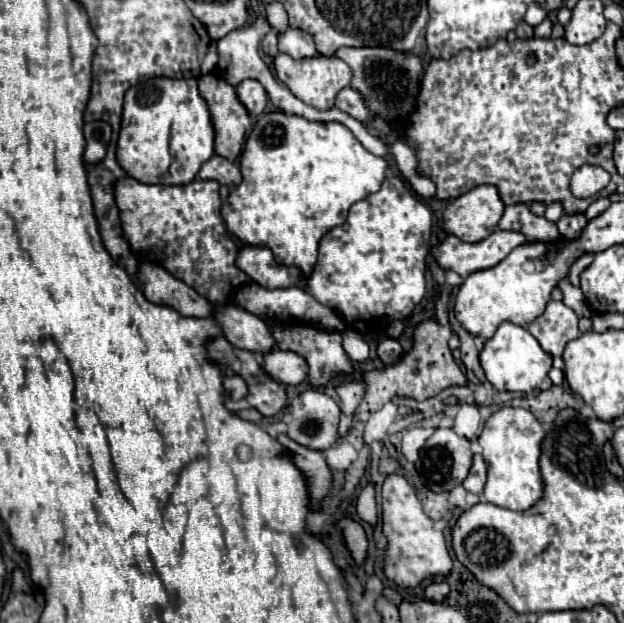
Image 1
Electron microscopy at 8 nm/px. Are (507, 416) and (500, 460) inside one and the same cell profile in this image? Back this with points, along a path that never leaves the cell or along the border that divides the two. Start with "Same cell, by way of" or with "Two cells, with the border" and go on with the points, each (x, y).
Same cell, by way of (500, 437)

